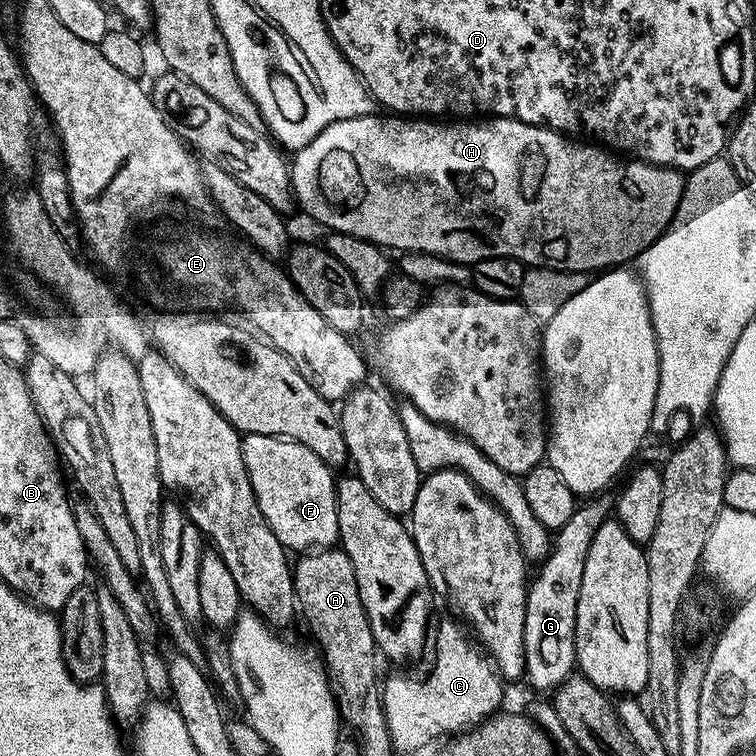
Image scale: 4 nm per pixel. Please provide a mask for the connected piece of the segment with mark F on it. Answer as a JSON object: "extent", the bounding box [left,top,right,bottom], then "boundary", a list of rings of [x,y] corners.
{"extent":[242,435,339,554],"boundary":[[[245,435],[242,458],[258,506],[285,549],[297,548],[304,554],[309,550],[331,549],[339,541],[334,472],[309,448],[278,436]]]}

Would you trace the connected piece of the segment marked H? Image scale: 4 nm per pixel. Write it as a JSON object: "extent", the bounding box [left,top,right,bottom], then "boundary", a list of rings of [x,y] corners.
{"extent":[290,114,685,274],"boundary":[[[399,114],[376,115],[343,120],[322,130],[306,147],[293,155],[296,157],[291,157],[290,177],[295,203],[298,208],[300,204],[301,210],[310,219],[325,224],[333,233],[354,236],[384,250],[397,248],[400,254],[421,253],[444,262],[453,260],[454,263],[465,266],[477,264],[479,260],[508,258],[519,260],[521,264],[533,269],[551,270],[556,274],[612,270],[617,266],[627,265],[624,264],[627,260],[635,261],[640,253],[645,252],[668,229],[684,193],[685,177],[675,169],[645,164],[635,158],[617,158],[611,151],[595,143],[577,142],[561,136],[559,132],[540,128],[537,124],[523,124],[520,120],[503,118],[488,118],[483,122],[433,122],[428,118],[405,118]]]}

